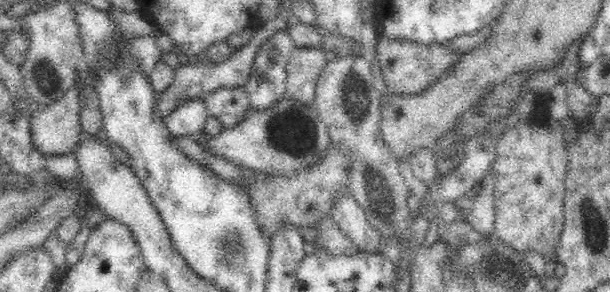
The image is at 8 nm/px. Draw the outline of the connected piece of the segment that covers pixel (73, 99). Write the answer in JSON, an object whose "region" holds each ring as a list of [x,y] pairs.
{"region":[[[71,86],[65,96],[61,96],[53,104],[43,104],[41,112],[27,114],[33,118],[31,126],[31,140],[37,154],[71,154],[77,148],[77,142],[81,140],[83,126],[81,126],[81,100],[79,100],[79,88]]]}

